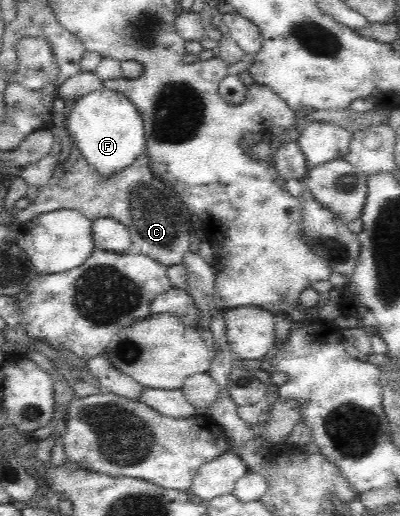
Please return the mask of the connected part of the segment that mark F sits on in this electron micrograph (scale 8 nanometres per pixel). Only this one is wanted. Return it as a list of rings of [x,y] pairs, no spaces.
[[[101,87],[83,95],[69,103],[66,124],[70,137],[83,157],[102,177],[126,169],[139,155],[147,151],[142,117],[137,107],[123,93]]]

